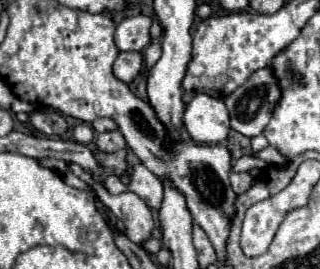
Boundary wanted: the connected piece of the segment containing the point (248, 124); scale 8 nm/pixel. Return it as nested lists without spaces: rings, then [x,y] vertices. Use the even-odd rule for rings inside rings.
[[[271,67],[257,69],[247,81],[249,83],[243,83],[225,97],[225,105],[231,127],[245,137],[257,137],[267,127],[273,109],[281,99],[281,89]]]

